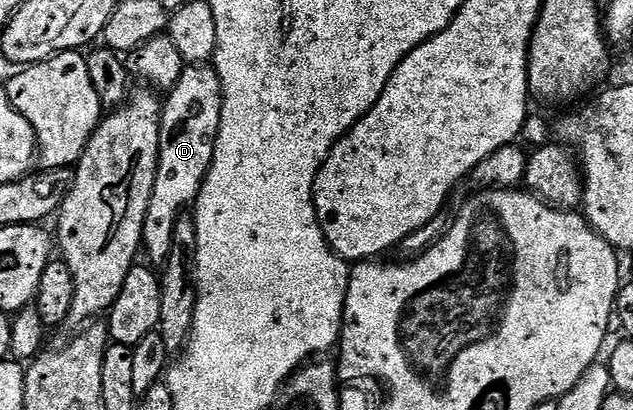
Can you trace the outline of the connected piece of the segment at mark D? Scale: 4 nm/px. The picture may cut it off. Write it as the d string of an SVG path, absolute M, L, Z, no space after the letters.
M184 66L181 77L172 91L166 92L159 116L159 164L149 209L143 222L142 250L155 265L166 263L173 249L173 229L192 206L213 161L215 138L221 125L223 86L214 66Z

